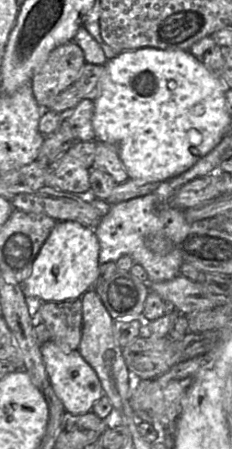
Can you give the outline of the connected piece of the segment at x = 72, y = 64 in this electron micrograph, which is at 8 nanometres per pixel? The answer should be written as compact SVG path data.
M74 41L54 49L31 80L39 107L48 109L62 91L76 82L85 63L83 50Z

